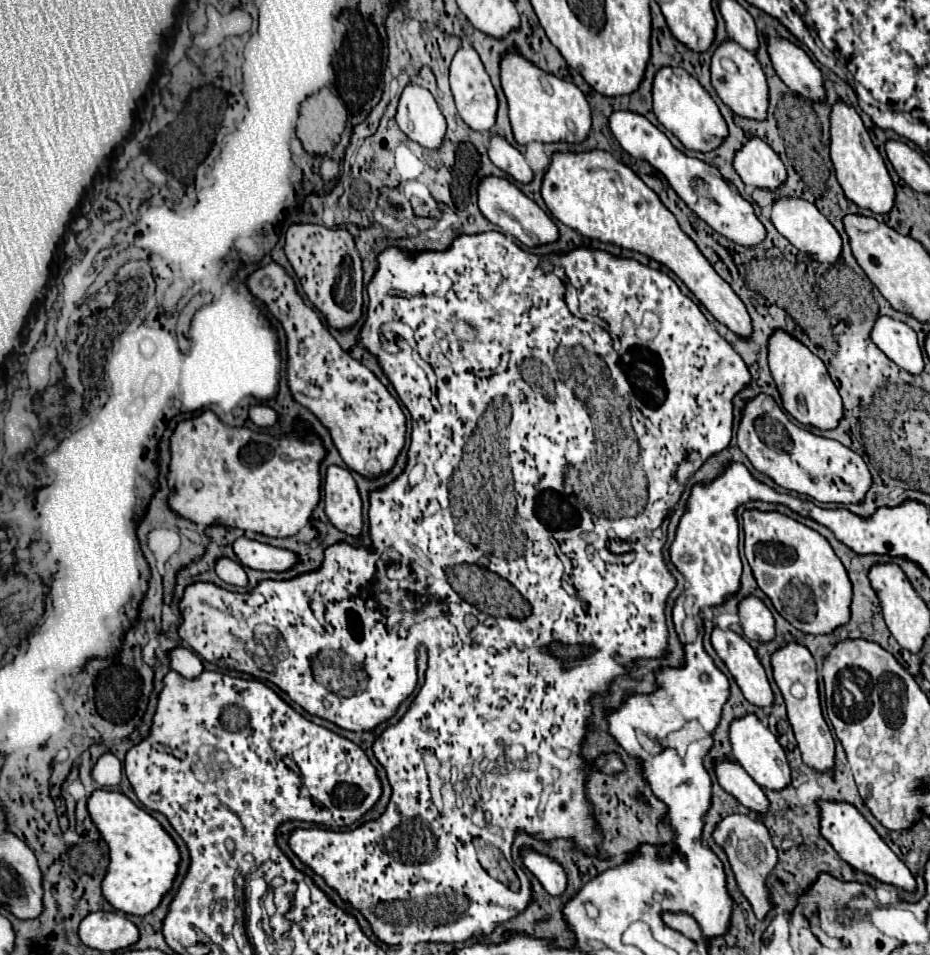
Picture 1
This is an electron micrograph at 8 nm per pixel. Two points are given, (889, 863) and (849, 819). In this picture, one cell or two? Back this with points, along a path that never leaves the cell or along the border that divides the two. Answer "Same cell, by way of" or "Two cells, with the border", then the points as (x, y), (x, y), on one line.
Same cell, by way of (863, 842)

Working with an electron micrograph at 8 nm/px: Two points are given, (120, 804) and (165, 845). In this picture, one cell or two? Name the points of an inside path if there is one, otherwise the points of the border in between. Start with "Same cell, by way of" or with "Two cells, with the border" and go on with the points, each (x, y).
Same cell, by way of (145, 832)

